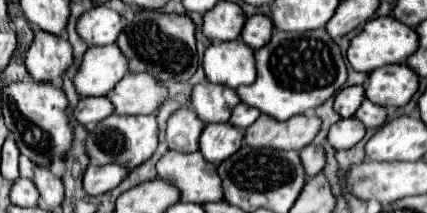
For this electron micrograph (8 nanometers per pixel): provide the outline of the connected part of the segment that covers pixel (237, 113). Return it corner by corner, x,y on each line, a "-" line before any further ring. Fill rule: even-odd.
237,104
235,108
233,108
233,112
231,112
231,124
233,126
237,126
237,128
247,128
247,126
251,126
257,118
259,118
259,110
257,108
251,108
251,106
247,106
247,104

